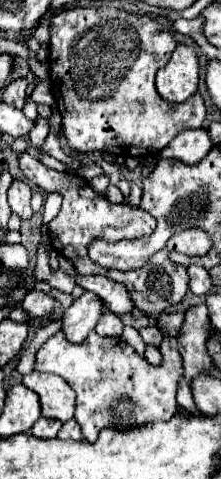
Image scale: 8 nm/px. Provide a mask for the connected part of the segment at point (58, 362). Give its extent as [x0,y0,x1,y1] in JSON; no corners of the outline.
[35,332,183,442]

